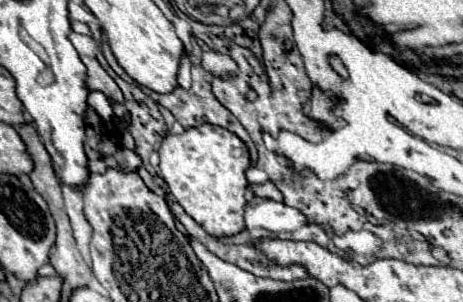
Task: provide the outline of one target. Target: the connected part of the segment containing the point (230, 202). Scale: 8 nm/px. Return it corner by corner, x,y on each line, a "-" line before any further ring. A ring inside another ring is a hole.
202,124
182,134
164,136
160,144
160,176
168,192
210,236
234,236
244,230
244,206
248,180
244,176
250,166
246,144
220,126

